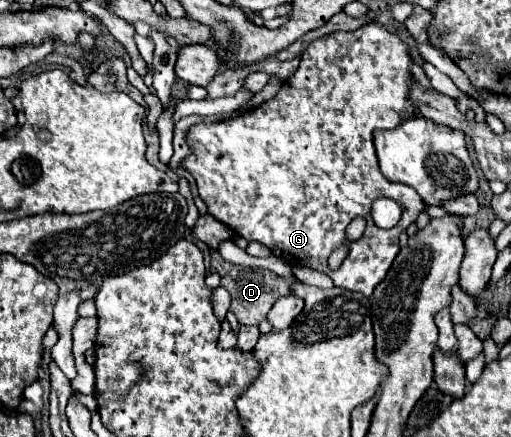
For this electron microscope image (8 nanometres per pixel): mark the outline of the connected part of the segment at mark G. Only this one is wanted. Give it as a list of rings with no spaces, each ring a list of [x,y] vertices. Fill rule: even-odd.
[[[369,23],[357,31],[337,31],[337,33],[331,33],[331,35],[325,35],[313,43],[309,43],[309,47],[305,49],[305,53],[301,55],[301,65],[297,69],[297,73],[287,79],[283,83],[283,87],[279,89],[279,93],[265,101],[263,105],[259,105],[257,109],[251,109],[243,115],[237,115],[237,117],[231,117],[227,121],[219,121],[219,123],[199,123],[199,125],[193,125],[187,135],[185,135],[185,141],[191,149],[191,153],[181,161],[181,167],[185,171],[189,171],[193,177],[195,177],[195,183],[197,183],[197,189],[199,189],[199,197],[203,199],[203,203],[207,205],[207,213],[213,215],[217,221],[225,223],[229,229],[233,229],[239,237],[247,239],[247,241],[257,241],[261,245],[265,245],[275,257],[287,261],[289,265],[297,267],[297,265],[307,265],[307,267],[313,267],[317,271],[323,271],[327,273],[335,287],[343,287],[343,289],[349,289],[349,291],[357,291],[357,293],[363,293],[365,297],[371,297],[373,289],[385,279],[395,255],[399,253],[399,233],[405,231],[411,223],[417,221],[417,215],[425,209],[425,203],[419,199],[419,195],[415,193],[415,189],[409,189],[409,185],[401,185],[401,183],[393,183],[393,181],[385,181],[385,177],[381,175],[375,175],[375,147],[373,147],[373,131],[375,129],[393,129],[395,125],[399,125],[401,121],[405,121],[407,117],[411,117],[415,113],[413,105],[409,103],[409,79],[411,79],[411,73],[409,73],[409,67],[411,67],[411,57],[409,57],[409,51],[407,51],[407,45],[401,41],[401,37],[385,27],[381,27],[379,23]],[[379,197],[387,197],[387,199],[393,199],[397,201],[401,207],[403,207],[403,215],[401,215],[401,221],[393,227],[393,229],[379,229],[373,225],[373,219],[371,219],[371,205],[375,199]],[[355,217],[363,217],[367,221],[367,227],[365,227],[365,233],[359,241],[353,241],[349,247],[351,247],[351,253],[345,257],[343,265],[337,269],[337,271],[331,271],[329,265],[327,265],[327,259],[329,255],[339,249],[343,243],[345,243],[345,227],[355,219]]]

